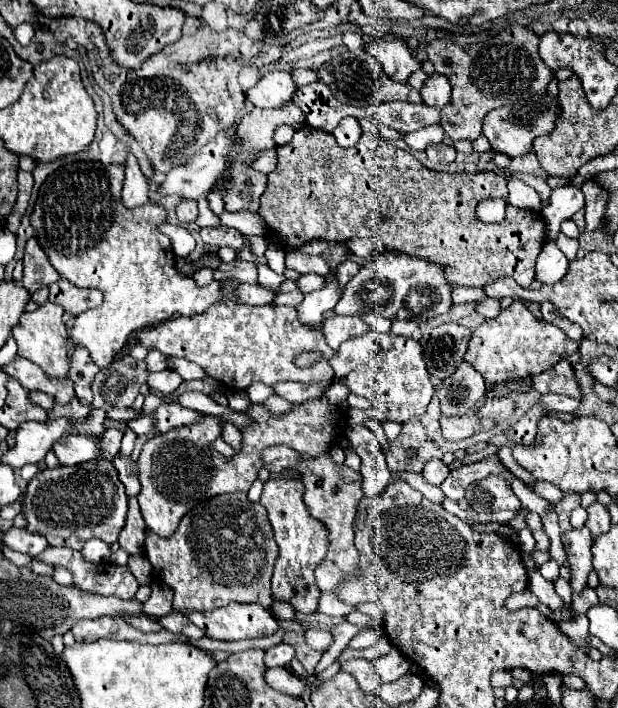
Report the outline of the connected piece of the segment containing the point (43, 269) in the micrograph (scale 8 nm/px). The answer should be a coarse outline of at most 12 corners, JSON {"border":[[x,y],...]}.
{"border":[[31,237],[23,255],[23,287],[35,293],[61,275]]}

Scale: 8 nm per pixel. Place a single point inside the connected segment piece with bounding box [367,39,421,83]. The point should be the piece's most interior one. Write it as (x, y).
(397, 61)

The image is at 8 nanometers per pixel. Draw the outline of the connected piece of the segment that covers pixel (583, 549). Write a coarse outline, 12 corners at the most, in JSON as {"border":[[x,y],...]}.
{"border":[[587,527],[561,535],[573,579],[583,591],[591,565],[591,533]]}

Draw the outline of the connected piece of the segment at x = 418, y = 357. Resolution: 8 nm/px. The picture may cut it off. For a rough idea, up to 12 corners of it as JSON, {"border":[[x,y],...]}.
{"border":[[375,329],[345,341],[335,379],[389,421],[425,413],[421,345]]}

